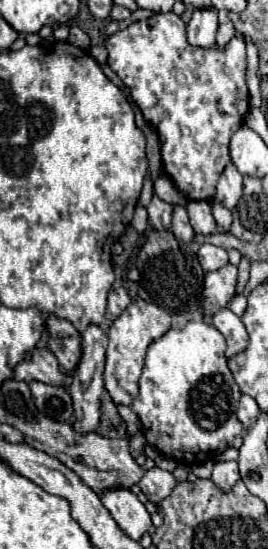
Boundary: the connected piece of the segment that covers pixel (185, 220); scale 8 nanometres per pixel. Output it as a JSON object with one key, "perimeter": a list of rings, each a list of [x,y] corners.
{"perimeter":[[[173,205],[173,221],[171,221],[171,231],[177,239],[185,241],[185,243],[193,243],[195,231],[189,225],[189,217],[183,205]]]}

